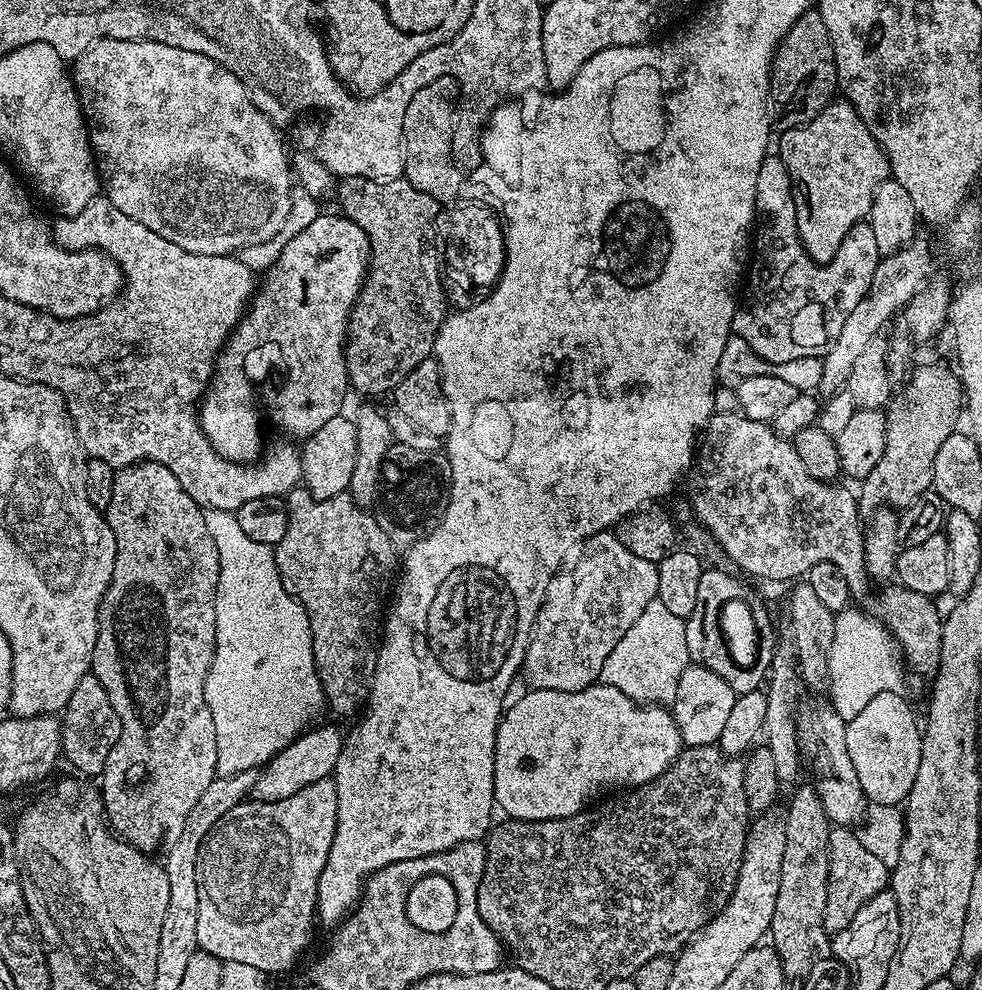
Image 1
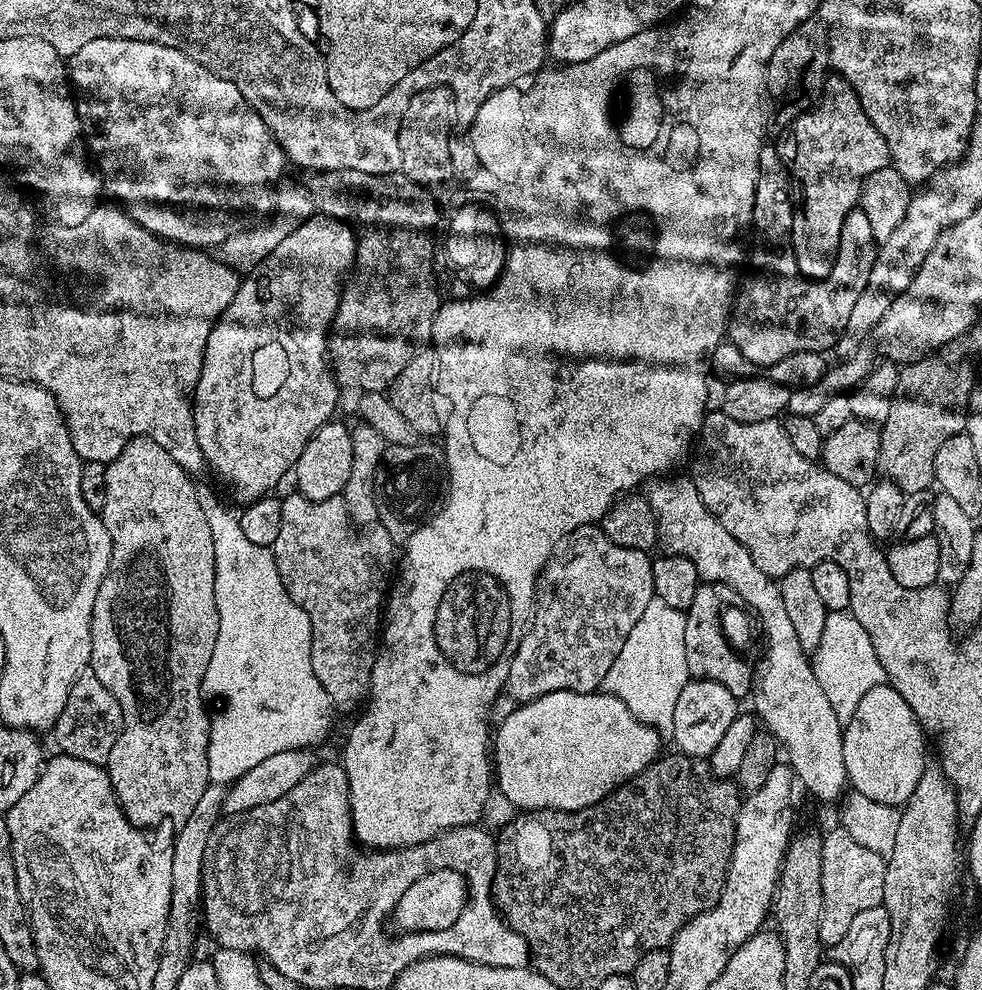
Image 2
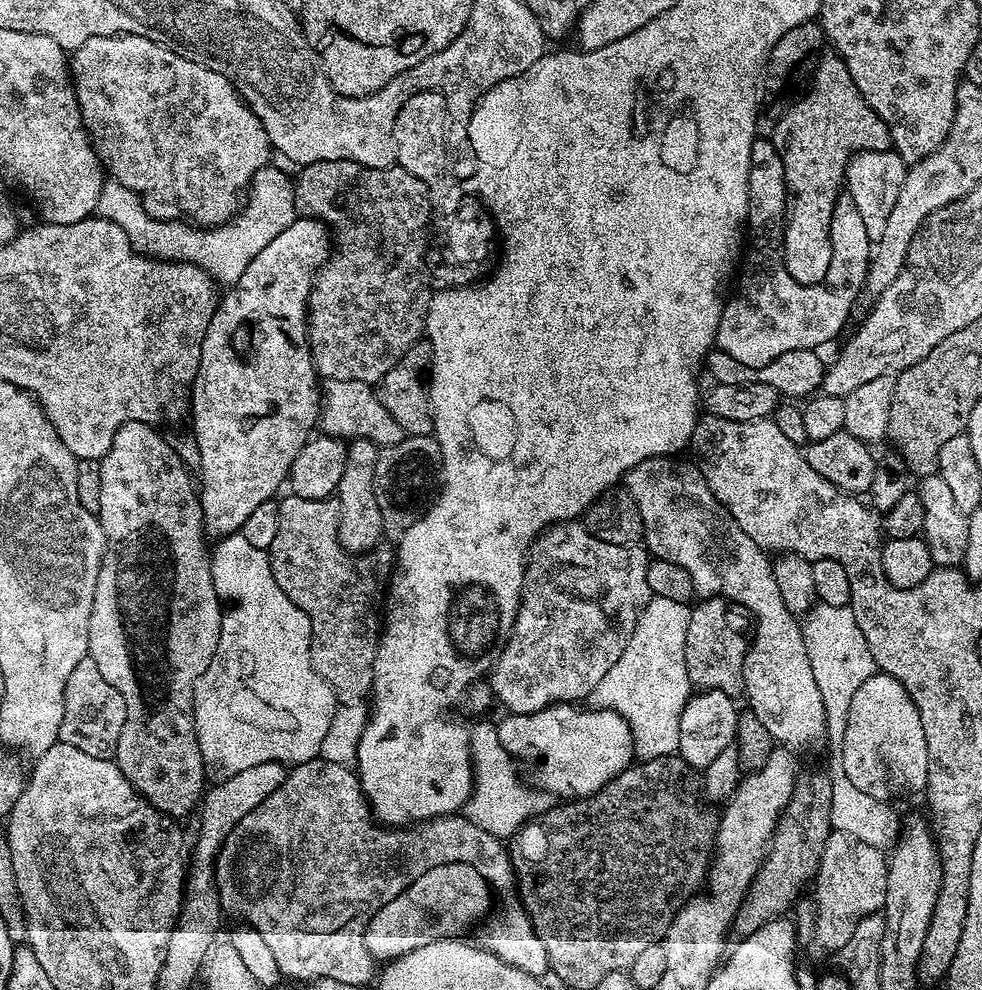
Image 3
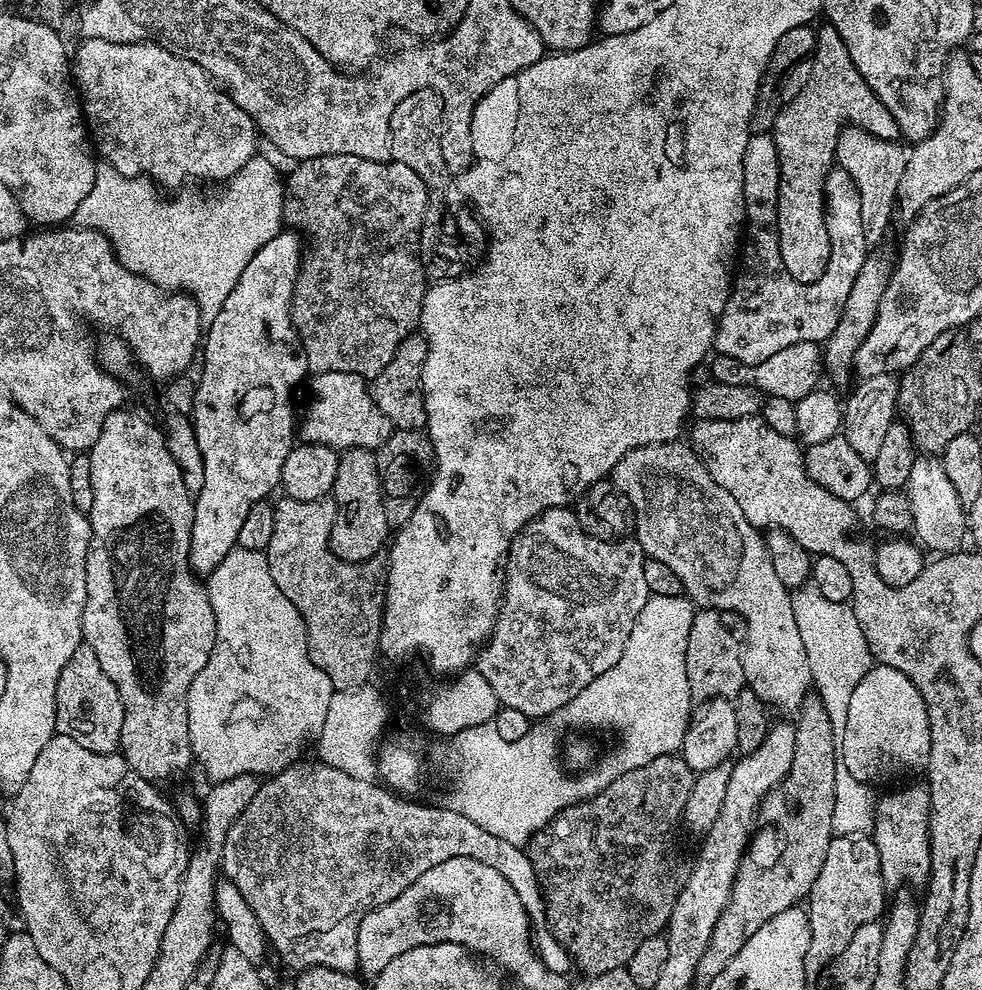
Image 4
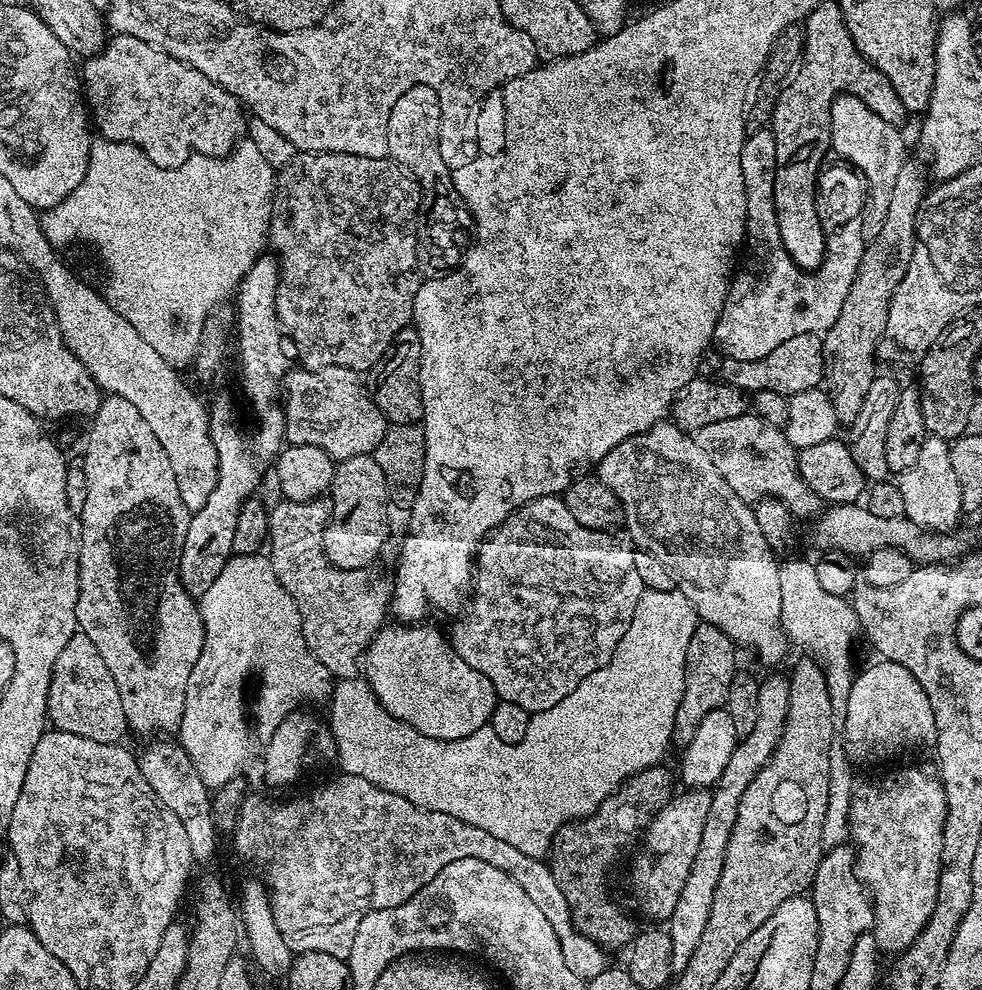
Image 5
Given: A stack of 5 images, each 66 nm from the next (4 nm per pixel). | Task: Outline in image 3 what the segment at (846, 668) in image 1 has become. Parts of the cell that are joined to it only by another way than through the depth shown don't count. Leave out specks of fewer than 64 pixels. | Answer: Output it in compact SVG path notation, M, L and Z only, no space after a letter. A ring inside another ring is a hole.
M816 602L803 617L802 627L806 654L810 654L810 667L814 669L814 682L818 682L822 706L826 706L826 740L829 745L838 746L846 730L850 698L854 698L858 686L862 686L862 682L878 669L851 607L826 606Z

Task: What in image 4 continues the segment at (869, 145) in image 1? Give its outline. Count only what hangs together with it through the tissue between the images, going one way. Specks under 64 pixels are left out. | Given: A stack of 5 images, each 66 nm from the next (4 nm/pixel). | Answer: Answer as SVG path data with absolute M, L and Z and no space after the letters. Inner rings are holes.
M829 23L816 33L816 48L812 51L808 81L792 101L781 107L770 133L778 150L780 163L780 193L776 207L776 225L780 239L782 266L803 284L818 282L830 258L830 234L824 225L824 183L834 167L836 139L845 126L855 126L883 140L901 139L894 114L886 110L880 99L850 62L838 30Z

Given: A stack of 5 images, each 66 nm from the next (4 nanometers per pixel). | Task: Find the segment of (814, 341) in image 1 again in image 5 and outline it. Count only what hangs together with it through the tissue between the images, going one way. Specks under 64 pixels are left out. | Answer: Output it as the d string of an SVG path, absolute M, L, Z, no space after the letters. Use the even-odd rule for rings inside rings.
M764 126L757 132L749 131L745 135L742 146L742 182L746 186L746 239L742 245L742 259L731 277L726 302L712 335L715 347L720 347L721 357L729 356L735 360L766 358L770 350L782 346L782 342L787 342L789 338L798 334L823 334L830 326L834 326L834 321L842 310L842 302L846 302L846 294L850 294L850 282L854 282L854 274L858 274L858 262L862 262L866 243L860 233L862 206L866 199L864 178L847 163L835 163L821 167L816 177L816 218L820 229L824 231L824 261L812 272L802 272L786 254L782 238L778 234L774 210L776 151L772 129Z

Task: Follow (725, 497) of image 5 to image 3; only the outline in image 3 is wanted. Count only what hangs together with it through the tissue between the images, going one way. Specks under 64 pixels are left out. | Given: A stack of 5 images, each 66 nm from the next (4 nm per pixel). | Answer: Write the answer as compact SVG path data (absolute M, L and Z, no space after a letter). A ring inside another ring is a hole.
M655 456L646 462L638 462L626 477L626 490L638 502L642 514L644 534L642 544L655 559L675 562L694 578L694 590L700 598L723 598L733 605L741 604L750 615L756 616L756 637L750 640L750 654L744 658L744 696L747 707L758 714L762 726L770 730L777 745L793 750L812 748L826 740L826 706L822 706L822 694L818 682L814 682L814 669L810 667L810 654L806 654L806 642L801 621L793 615L782 600L781 591L772 573L773 561L769 553L760 548L734 522L717 496L712 493L706 478L695 463L687 464L684 458Z

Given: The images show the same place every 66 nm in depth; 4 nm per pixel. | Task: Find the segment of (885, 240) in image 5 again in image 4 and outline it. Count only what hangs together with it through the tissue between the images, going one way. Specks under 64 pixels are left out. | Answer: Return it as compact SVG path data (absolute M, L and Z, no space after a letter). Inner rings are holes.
M876 246L869 251L862 262L862 270L858 270L858 278L854 278L854 286L850 286L850 294L846 298L846 306L842 306L838 326L828 335L822 344L824 358L824 371L827 379L832 379L837 384L837 389L849 387L848 379L853 379L856 355L866 342L866 334L870 334L870 326L874 326L874 318L878 314L878 306L882 302L882 294L886 294L886 286L896 268L898 256L888 246Z

